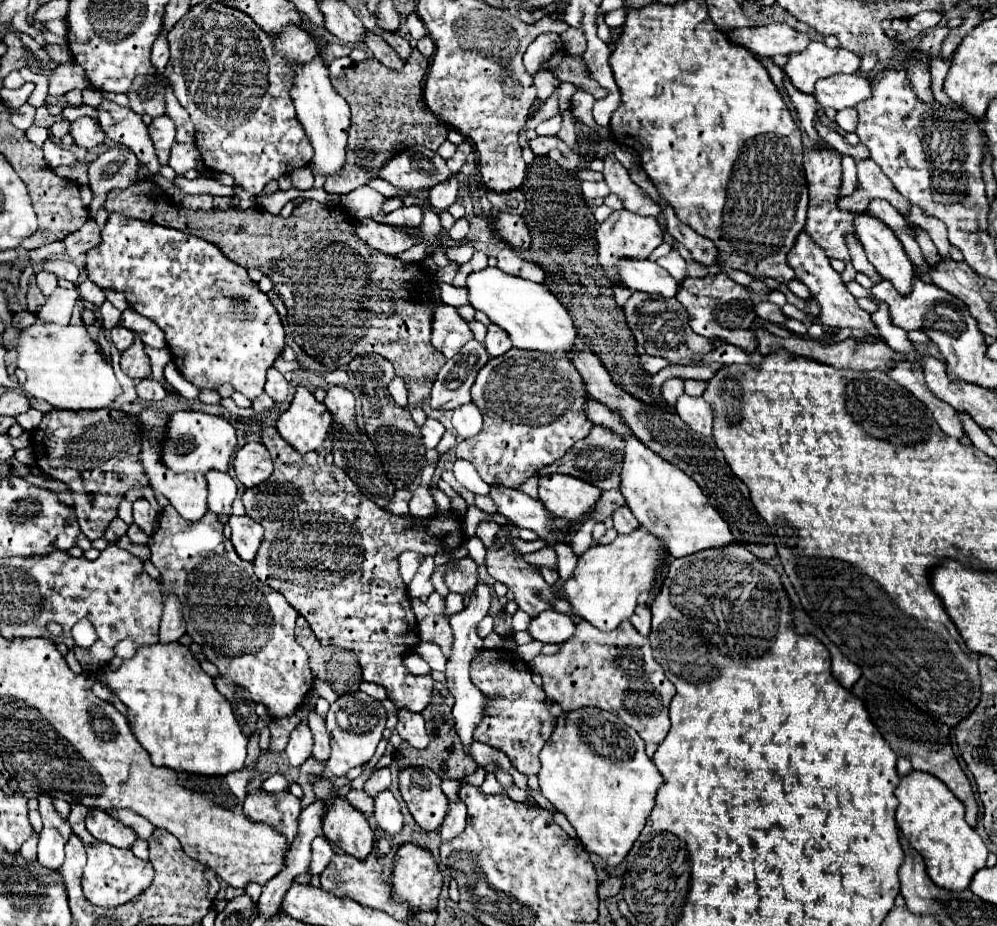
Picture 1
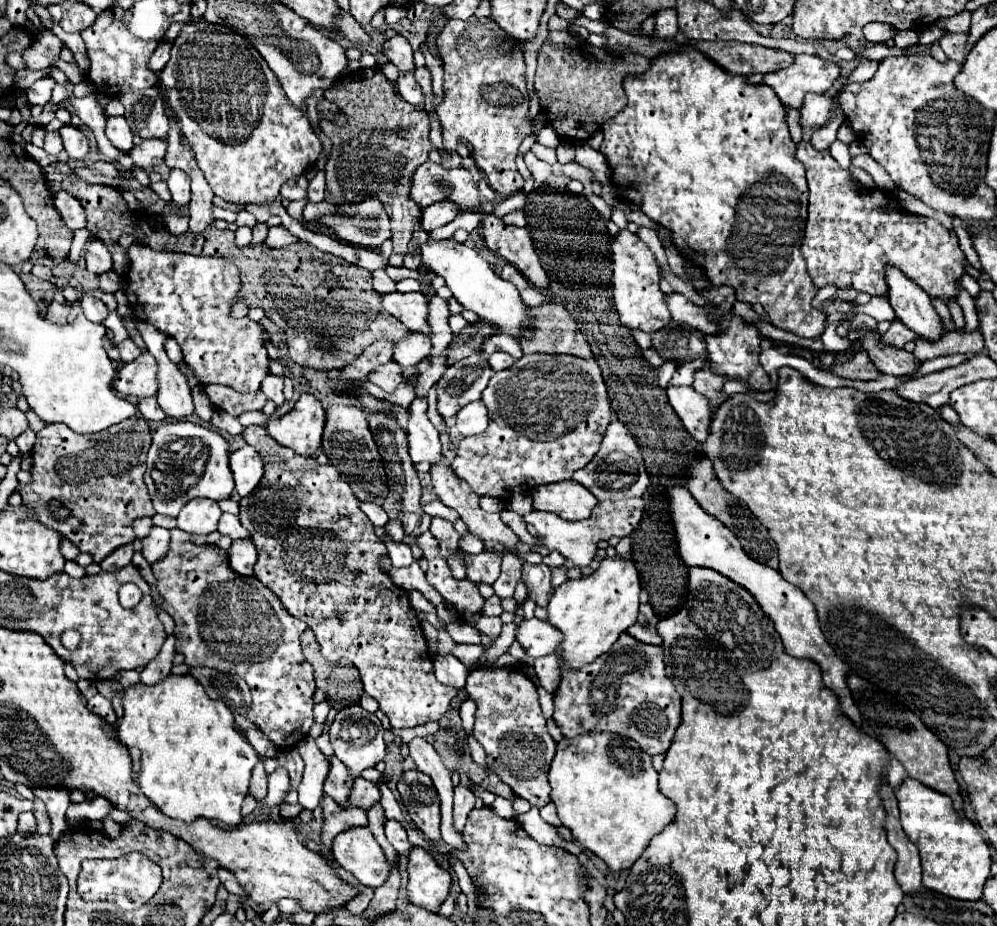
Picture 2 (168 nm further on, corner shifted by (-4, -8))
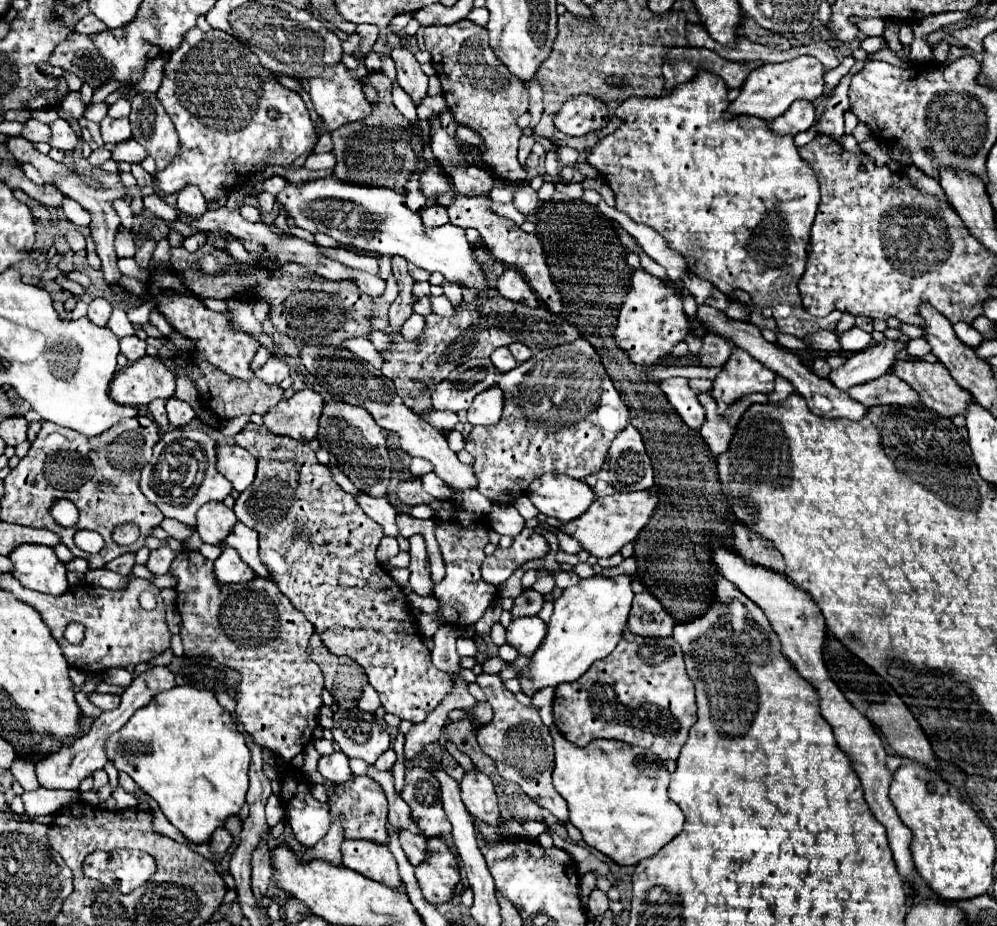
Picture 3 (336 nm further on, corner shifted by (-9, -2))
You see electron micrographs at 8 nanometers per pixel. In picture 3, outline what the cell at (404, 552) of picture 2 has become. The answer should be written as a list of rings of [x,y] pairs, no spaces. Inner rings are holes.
[[[371,495],[357,497],[361,509],[383,527],[383,533],[389,537],[399,537],[399,527],[395,523],[395,507],[387,499],[377,499]]]

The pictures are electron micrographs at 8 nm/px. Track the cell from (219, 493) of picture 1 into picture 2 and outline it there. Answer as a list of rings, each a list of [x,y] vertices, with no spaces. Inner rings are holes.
[[[222,515],[222,517],[220,517],[220,523],[218,523],[218,531],[220,531],[220,535],[230,537],[232,541],[250,537],[248,531],[240,525],[240,521],[238,521],[236,515]]]

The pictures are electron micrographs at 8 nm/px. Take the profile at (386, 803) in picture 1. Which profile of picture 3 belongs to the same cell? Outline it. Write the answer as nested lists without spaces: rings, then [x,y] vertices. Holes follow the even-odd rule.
[[[403,829],[399,833],[399,841],[401,841],[401,847],[403,847],[407,859],[411,861],[411,865],[419,865],[419,861],[425,857],[425,841],[427,839]]]

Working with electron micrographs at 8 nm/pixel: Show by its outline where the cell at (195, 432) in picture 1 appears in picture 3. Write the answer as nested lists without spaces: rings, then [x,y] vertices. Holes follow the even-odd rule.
[[[175,427],[173,431],[165,431],[159,443],[153,447],[153,459],[143,467],[143,473],[141,473],[141,491],[151,503],[155,503],[161,509],[165,517],[177,519],[193,527],[195,511],[207,501],[223,501],[233,491],[233,485],[231,481],[227,481],[225,475],[217,471],[217,441],[215,439],[197,427]]]

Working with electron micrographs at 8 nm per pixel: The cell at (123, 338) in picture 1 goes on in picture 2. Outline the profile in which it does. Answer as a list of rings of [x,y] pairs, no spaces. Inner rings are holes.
[[[132,339],[122,341],[122,343],[118,345],[118,351],[120,351],[120,357],[122,357],[124,363],[130,363],[130,361],[134,361],[134,359],[140,355],[140,349],[136,347],[136,343],[134,343]]]

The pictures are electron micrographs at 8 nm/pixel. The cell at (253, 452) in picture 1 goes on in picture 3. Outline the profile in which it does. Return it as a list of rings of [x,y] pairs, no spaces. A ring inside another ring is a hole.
[[[219,445],[219,471],[233,483],[235,491],[245,491],[257,471],[257,459],[239,445]]]

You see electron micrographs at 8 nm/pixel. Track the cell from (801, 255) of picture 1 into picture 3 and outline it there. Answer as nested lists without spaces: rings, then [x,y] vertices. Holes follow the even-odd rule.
[[[911,357],[895,361],[891,371],[899,379],[909,383],[915,391],[919,391],[923,405],[943,417],[963,413],[967,403],[971,401],[971,395],[953,381],[949,371],[941,363],[929,363]]]

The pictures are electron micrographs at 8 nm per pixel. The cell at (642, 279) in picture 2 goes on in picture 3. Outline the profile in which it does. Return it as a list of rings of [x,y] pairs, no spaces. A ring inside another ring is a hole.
[[[635,269],[625,303],[619,311],[617,329],[613,333],[617,345],[629,353],[631,361],[637,365],[663,363],[673,345],[689,335],[689,329],[689,317],[683,311],[683,299],[677,287],[673,287],[673,283],[661,281],[645,269]]]

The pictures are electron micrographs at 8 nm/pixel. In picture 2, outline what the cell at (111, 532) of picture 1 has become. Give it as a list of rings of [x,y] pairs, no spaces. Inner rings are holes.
[[[124,545],[124,547],[112,551],[112,553],[100,563],[100,567],[102,567],[102,571],[122,569],[122,567],[126,567],[126,565],[130,563],[132,555],[134,555],[134,547],[132,547],[132,545]]]

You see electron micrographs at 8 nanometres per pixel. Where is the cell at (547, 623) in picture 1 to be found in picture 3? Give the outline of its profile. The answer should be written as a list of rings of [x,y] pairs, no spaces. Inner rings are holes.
[[[537,615],[513,619],[507,627],[507,643],[517,647],[521,655],[533,655],[543,643],[545,635],[547,623]]]

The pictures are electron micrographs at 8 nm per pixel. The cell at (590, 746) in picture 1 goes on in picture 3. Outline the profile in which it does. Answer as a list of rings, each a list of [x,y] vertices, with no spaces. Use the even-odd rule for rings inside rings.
[[[553,729],[555,769],[553,785],[567,801],[569,819],[581,831],[587,845],[605,853],[619,865],[637,865],[641,859],[651,857],[653,851],[669,843],[683,829],[683,811],[667,797],[669,771],[661,761],[647,761],[635,753],[635,747],[617,739],[593,739],[585,747],[569,743],[557,729]]]

